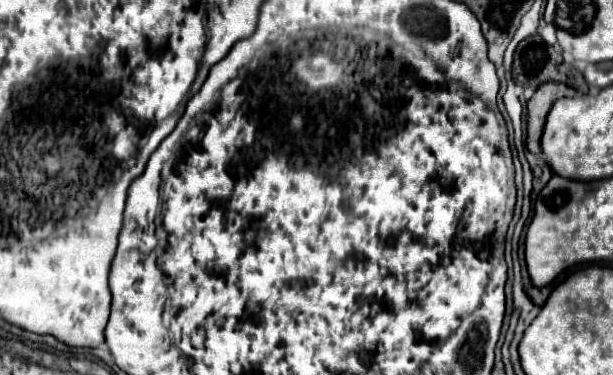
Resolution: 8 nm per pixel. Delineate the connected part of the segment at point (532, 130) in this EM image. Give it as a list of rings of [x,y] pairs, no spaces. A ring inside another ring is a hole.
[[[546,82],[542,84],[534,96],[528,100],[528,136],[526,146],[532,154],[540,154],[540,138],[546,124],[546,116],[552,108],[552,104],[562,96],[574,96],[576,90],[562,84],[562,82]]]

